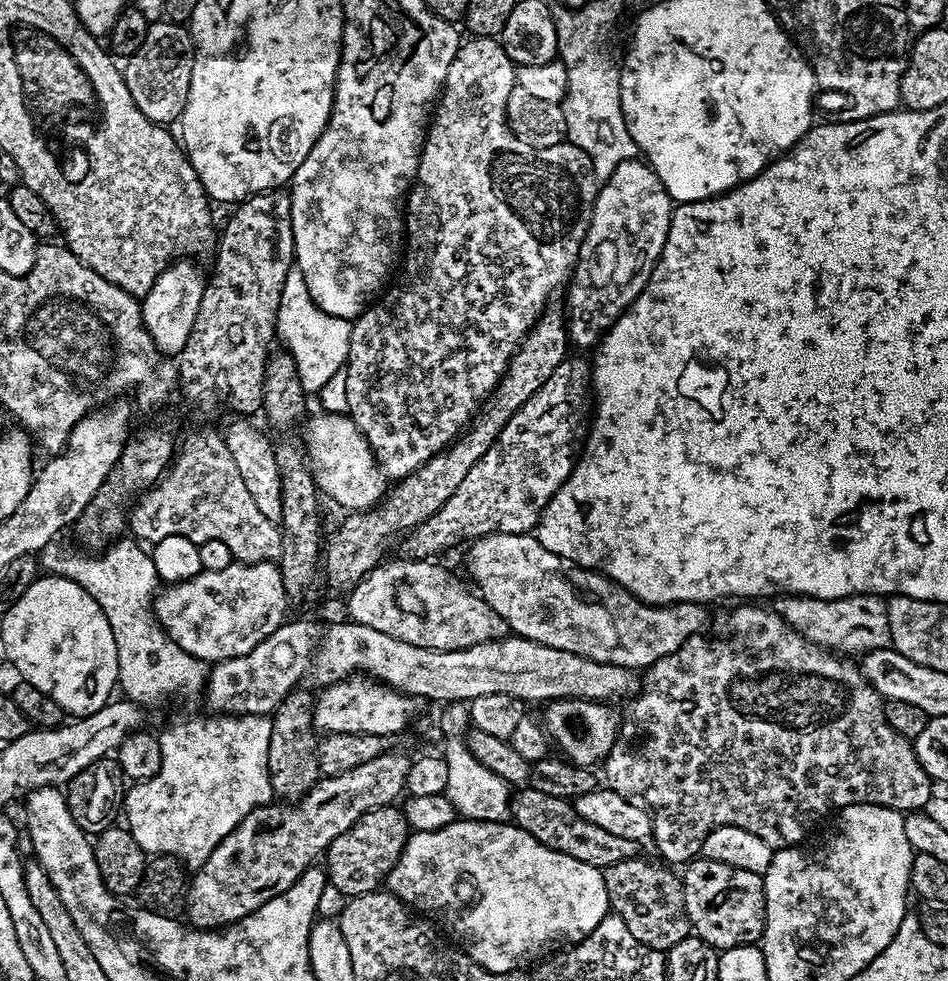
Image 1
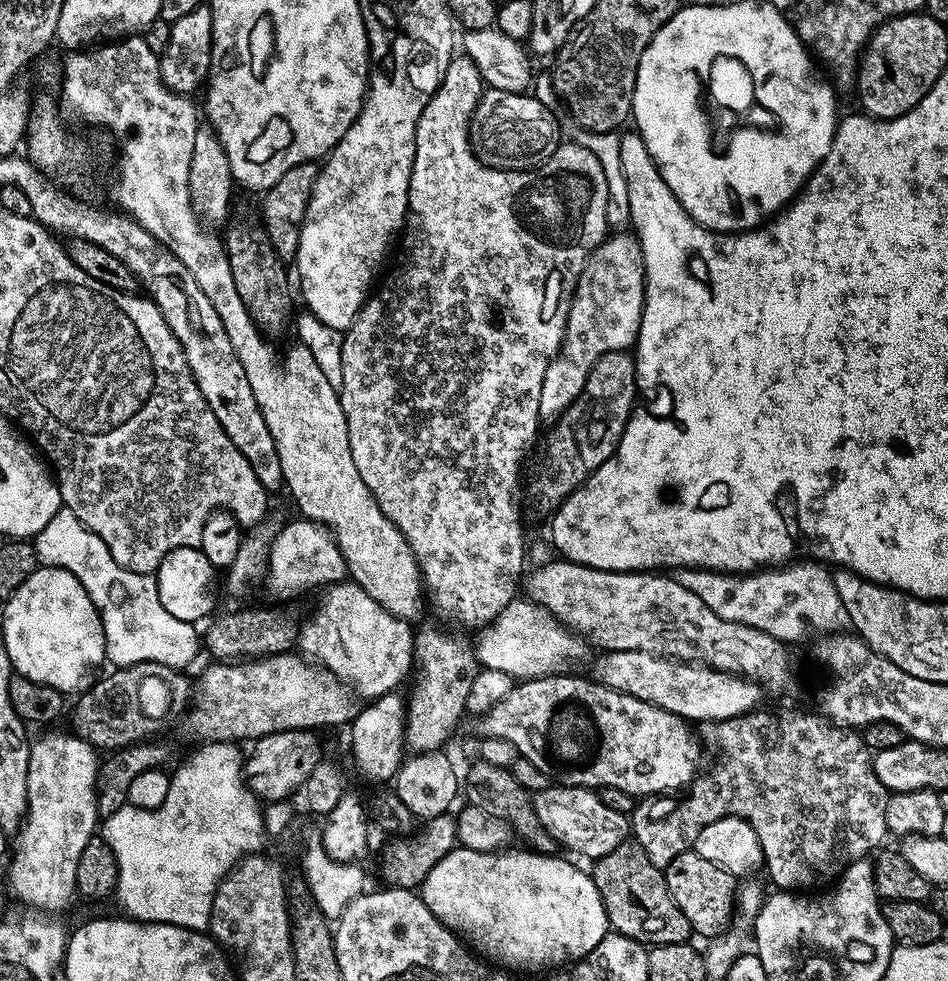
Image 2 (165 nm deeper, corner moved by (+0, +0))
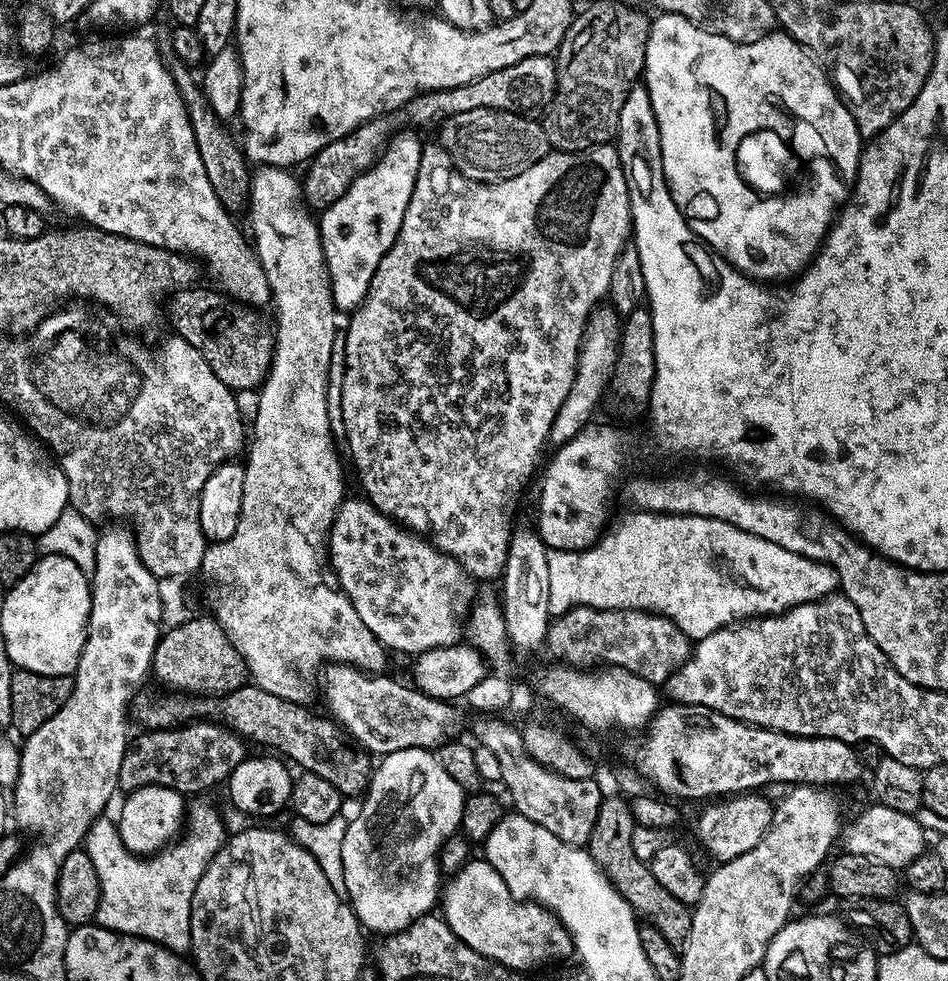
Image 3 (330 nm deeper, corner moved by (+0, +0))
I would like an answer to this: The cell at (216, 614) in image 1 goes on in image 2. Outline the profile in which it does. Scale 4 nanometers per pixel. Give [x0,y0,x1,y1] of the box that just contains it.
[266,518,345,600]

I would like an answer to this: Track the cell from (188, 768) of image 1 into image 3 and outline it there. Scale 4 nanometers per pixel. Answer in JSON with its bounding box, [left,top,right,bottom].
[82,804,226,954]

